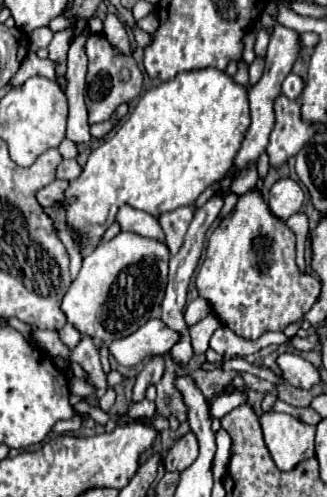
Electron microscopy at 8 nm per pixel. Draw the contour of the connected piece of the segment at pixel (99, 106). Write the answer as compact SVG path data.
M102 33L88 35L86 43L88 57L88 75L86 75L86 107L88 107L88 123L102 123L112 117L118 105L130 103L142 89L142 71L138 69L132 55L120 55Z

